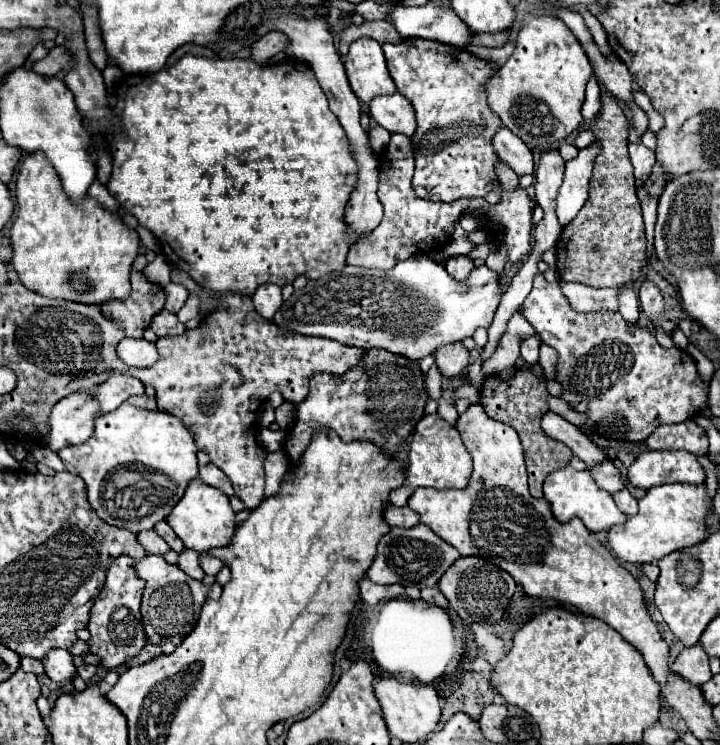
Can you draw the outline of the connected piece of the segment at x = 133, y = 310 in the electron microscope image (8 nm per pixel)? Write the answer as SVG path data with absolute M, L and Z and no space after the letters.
M131 272L131 294L125 300L111 300L101 304L101 312L125 328L125 336L143 338L143 330L153 316L163 310L165 292L159 284L147 280L143 272Z

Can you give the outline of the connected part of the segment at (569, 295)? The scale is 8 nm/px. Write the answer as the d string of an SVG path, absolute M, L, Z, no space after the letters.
M561 282L561 290L565 298L569 300L569 306L575 312L595 312L595 310L617 310L617 288L603 288L603 290L593 290L585 284L577 282Z

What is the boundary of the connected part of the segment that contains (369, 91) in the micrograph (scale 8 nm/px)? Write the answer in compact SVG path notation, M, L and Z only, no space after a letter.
M355 40L345 56L345 68L355 96L365 104L375 96L397 92L397 86L389 76L381 44L375 40Z

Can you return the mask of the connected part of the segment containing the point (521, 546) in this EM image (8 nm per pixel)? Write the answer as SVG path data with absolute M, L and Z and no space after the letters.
M481 404L469 406L455 422L455 428L473 458L471 484L463 490L417 488L409 498L409 508L463 556L487 558L507 570L529 596L571 604L583 614L607 622L623 640L641 652L655 680L665 686L671 674L669 646L659 626L649 616L639 582L609 554L579 518L561 524L555 520L545 500L535 500L529 494L517 432L489 418Z

